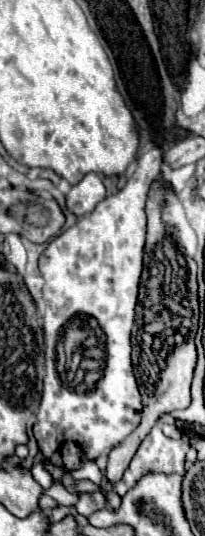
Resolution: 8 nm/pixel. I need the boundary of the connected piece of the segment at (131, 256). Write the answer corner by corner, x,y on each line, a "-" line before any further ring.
154,145
152,151
144,153
138,159
138,165
136,165
134,173
128,177
122,191
100,201
96,205
94,213
80,217
76,225
72,225
62,235
54,237
48,243
46,251
40,255
40,273
44,277
42,293
44,293
44,335
46,335
46,379
44,379
42,403
40,403
40,409
36,413
36,423
32,427
32,433
34,433
34,439
36,439
38,449
44,455
44,459
48,459
52,465
56,465
64,471
80,469
82,461
96,461
100,457
108,457
108,453
116,445
120,445
140,425
142,397
140,397
140,389
138,389
134,369
132,369
132,339
130,337
132,337
132,327
134,327
134,313
136,313
136,303
138,303
138,283
140,283
140,273
142,273
142,255
144,255
144,237
146,237
146,211
144,211
146,193
150,189
150,183
154,181
154,177
158,177
160,169
162,169
162,163
164,163
162,157
164,157
164,149
160,145

